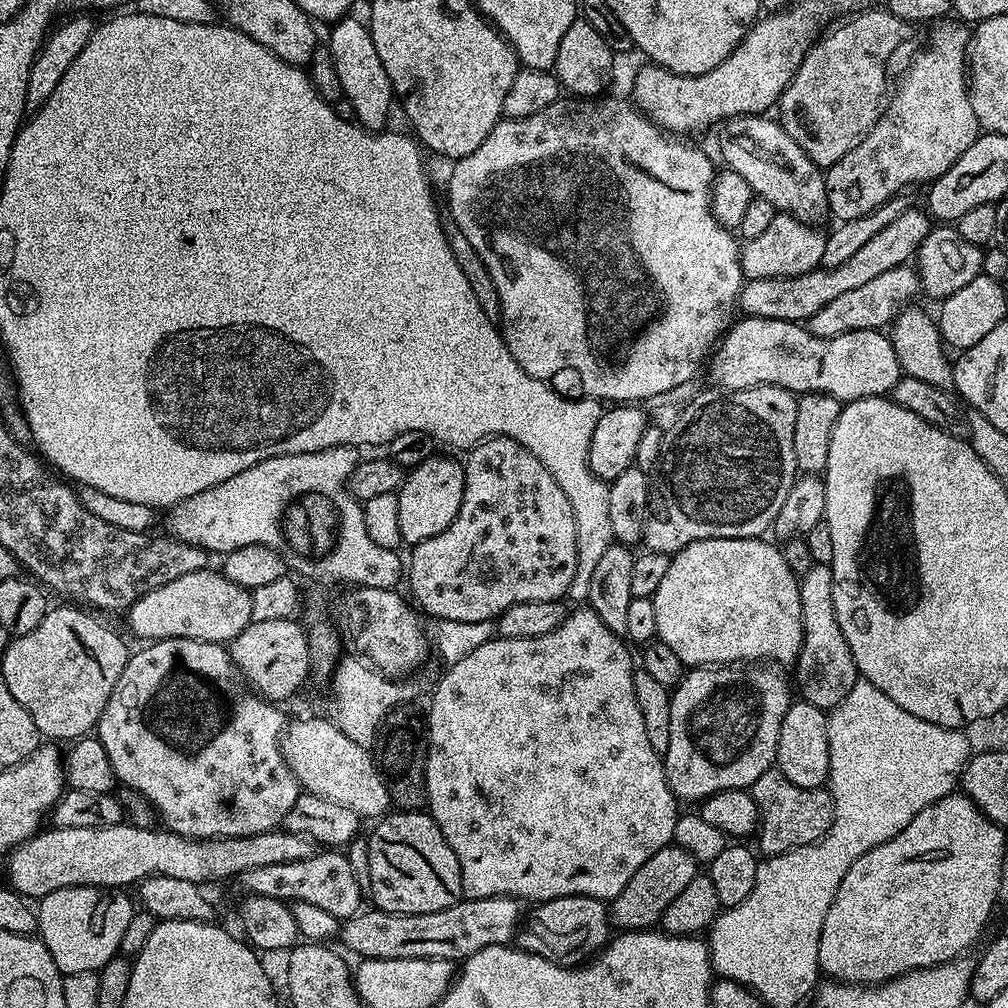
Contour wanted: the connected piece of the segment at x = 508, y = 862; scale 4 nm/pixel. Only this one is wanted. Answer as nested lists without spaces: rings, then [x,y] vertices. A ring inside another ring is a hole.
[[[576,606],[569,611],[562,626],[558,626],[558,630],[554,630],[550,634],[542,634],[538,638],[510,638],[509,640],[493,638],[486,641],[482,646],[478,646],[478,650],[473,650],[470,654],[466,654],[466,658],[451,665],[447,669],[448,673],[437,682],[436,693],[432,696],[432,705],[429,706],[428,712],[426,711],[426,727],[428,729],[428,761],[426,762],[428,802],[426,808],[438,826],[438,830],[442,830],[444,840],[450,846],[450,850],[454,850],[454,854],[458,858],[458,866],[462,870],[462,890],[467,899],[515,896],[524,902],[527,900],[543,902],[559,896],[589,896],[595,900],[611,902],[618,894],[622,894],[626,882],[630,882],[630,878],[634,878],[634,874],[638,874],[638,866],[642,866],[642,862],[646,862],[646,858],[658,854],[658,850],[669,847],[673,843],[672,835],[678,815],[678,809],[676,809],[678,801],[666,782],[661,753],[656,752],[654,746],[650,746],[646,726],[642,722],[642,710],[638,710],[638,698],[634,698],[634,665],[632,665],[632,656],[628,653],[627,647],[629,648],[629,645],[621,637],[614,635],[610,626],[606,626],[606,622],[602,622],[602,618],[598,618],[598,614],[592,612],[591,608]]]

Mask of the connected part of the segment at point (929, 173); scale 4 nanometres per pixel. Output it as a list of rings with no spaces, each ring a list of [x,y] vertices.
[[[940,22],[935,25],[932,37],[928,40],[928,49],[920,52],[912,60],[908,73],[900,85],[895,85],[886,107],[880,113],[880,120],[850,150],[832,165],[827,173],[828,182],[828,211],[837,221],[858,218],[860,215],[870,214],[876,207],[882,206],[892,196],[901,195],[911,184],[924,184],[939,178],[970,150],[970,146],[981,135],[982,129],[976,120],[974,106],[970,99],[970,84],[966,79],[966,45],[970,36],[959,28],[961,25]]]

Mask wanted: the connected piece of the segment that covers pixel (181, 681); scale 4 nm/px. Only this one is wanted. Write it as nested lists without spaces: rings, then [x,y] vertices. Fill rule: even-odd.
[[[175,636],[169,640],[154,640],[143,645],[141,652],[133,651],[129,655],[126,666],[114,686],[108,699],[108,705],[100,716],[94,732],[102,742],[106,754],[110,758],[116,779],[125,788],[133,788],[148,799],[148,803],[164,819],[163,827],[169,832],[177,832],[194,840],[216,838],[216,828],[220,828],[220,800],[228,800],[228,796],[256,796],[256,772],[280,772],[280,763],[284,760],[282,751],[282,733],[286,728],[286,719],[279,703],[266,700],[257,694],[246,679],[241,665],[232,661],[232,653],[225,645],[195,640],[185,636]]]

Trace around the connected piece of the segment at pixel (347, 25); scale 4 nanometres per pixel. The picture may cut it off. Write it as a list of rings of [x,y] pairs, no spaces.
[[[352,19],[338,20],[331,25],[332,37],[326,40],[326,46],[334,54],[344,100],[352,107],[355,123],[370,132],[378,132],[389,127],[392,104],[394,108],[392,83],[386,74],[386,66],[382,66],[382,58],[378,58],[378,50],[374,50],[374,38],[368,33],[367,23],[363,19]]]

